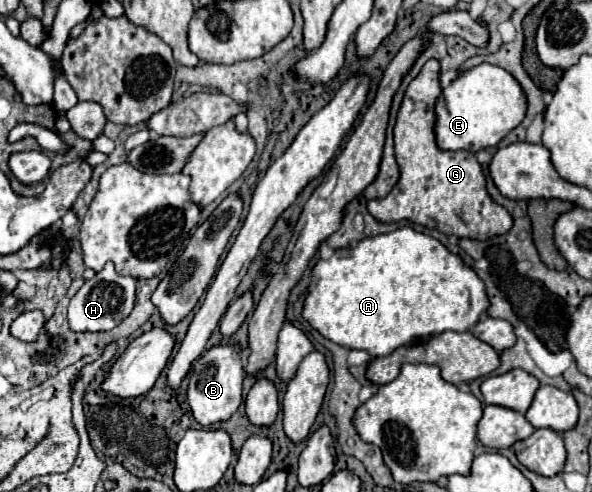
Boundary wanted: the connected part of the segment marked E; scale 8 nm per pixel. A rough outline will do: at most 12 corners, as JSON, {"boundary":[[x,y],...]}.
{"boundary":[[479,64],[443,90],[437,144],[477,152],[521,124],[527,98]]}

